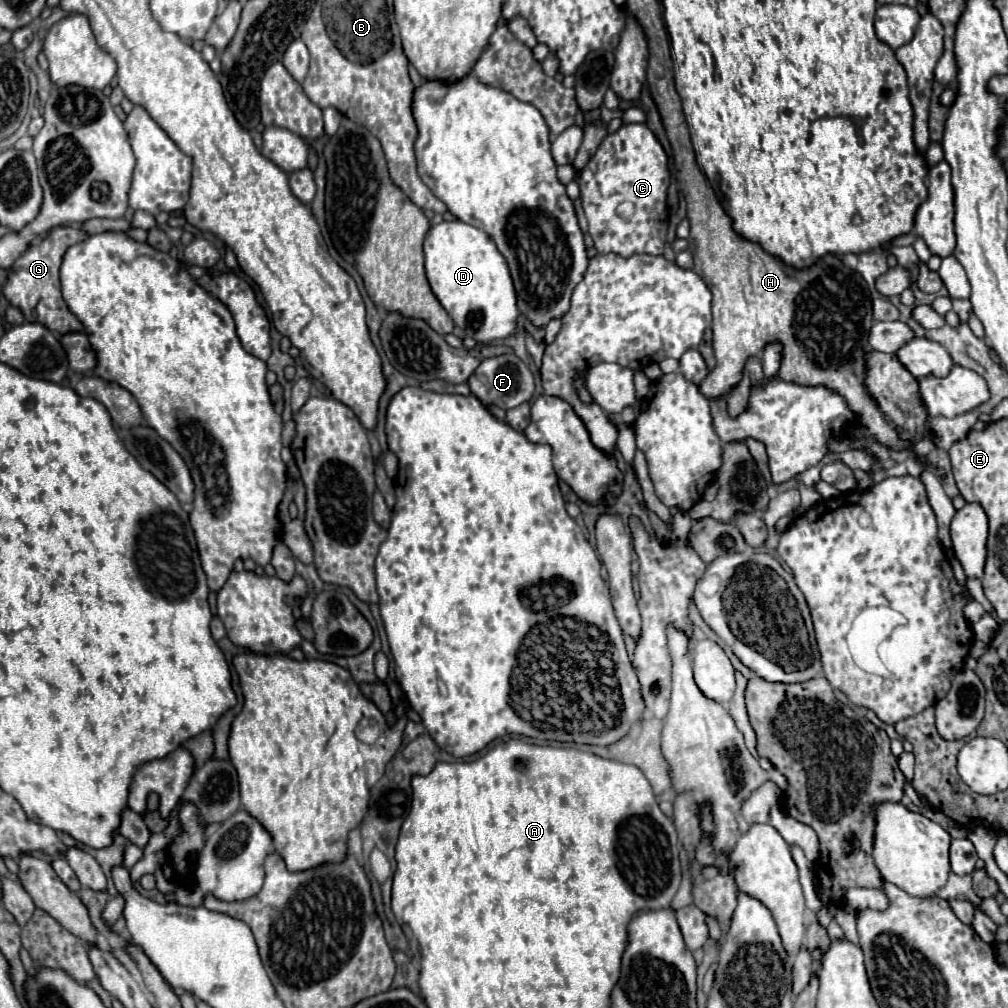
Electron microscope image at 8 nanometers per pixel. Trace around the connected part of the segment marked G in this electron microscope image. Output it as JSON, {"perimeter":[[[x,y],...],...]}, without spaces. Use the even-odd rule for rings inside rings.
{"perimeter":[[[57,227],[51,231],[51,235],[41,243],[41,245],[31,245],[13,265],[13,273],[9,275],[5,287],[3,287],[3,295],[5,299],[19,307],[25,315],[27,321],[33,323],[43,323],[47,329],[55,331],[55,333],[77,333],[83,331],[81,321],[69,311],[67,303],[61,297],[61,283],[59,283],[59,267],[61,267],[61,259],[63,253],[67,251],[67,247],[71,247],[73,243],[83,241],[87,235],[83,231],[77,229],[69,229],[69,227]]]}

